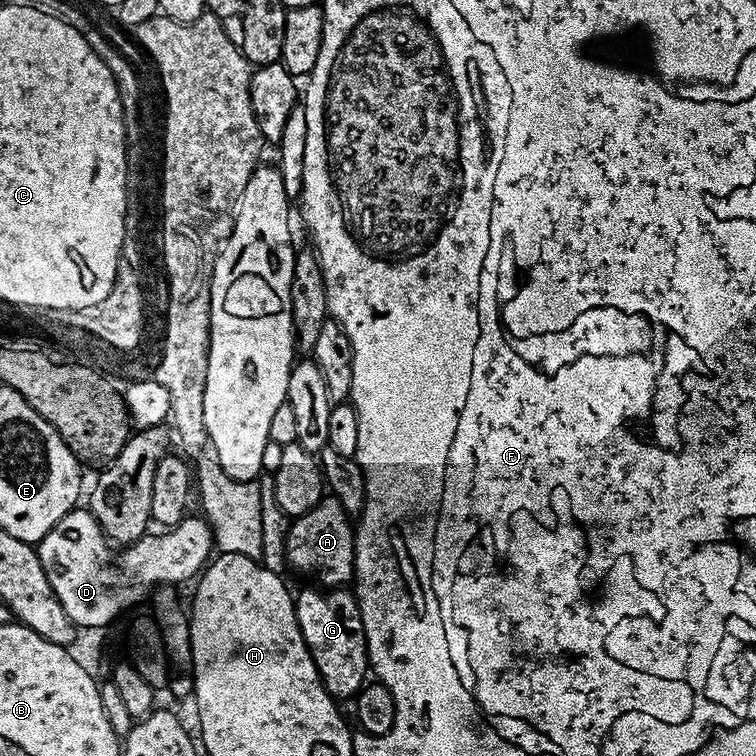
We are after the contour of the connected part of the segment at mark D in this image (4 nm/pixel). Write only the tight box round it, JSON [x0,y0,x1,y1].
[35,506,214,630]

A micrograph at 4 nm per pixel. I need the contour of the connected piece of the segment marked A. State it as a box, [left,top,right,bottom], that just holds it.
[287,494,356,588]

